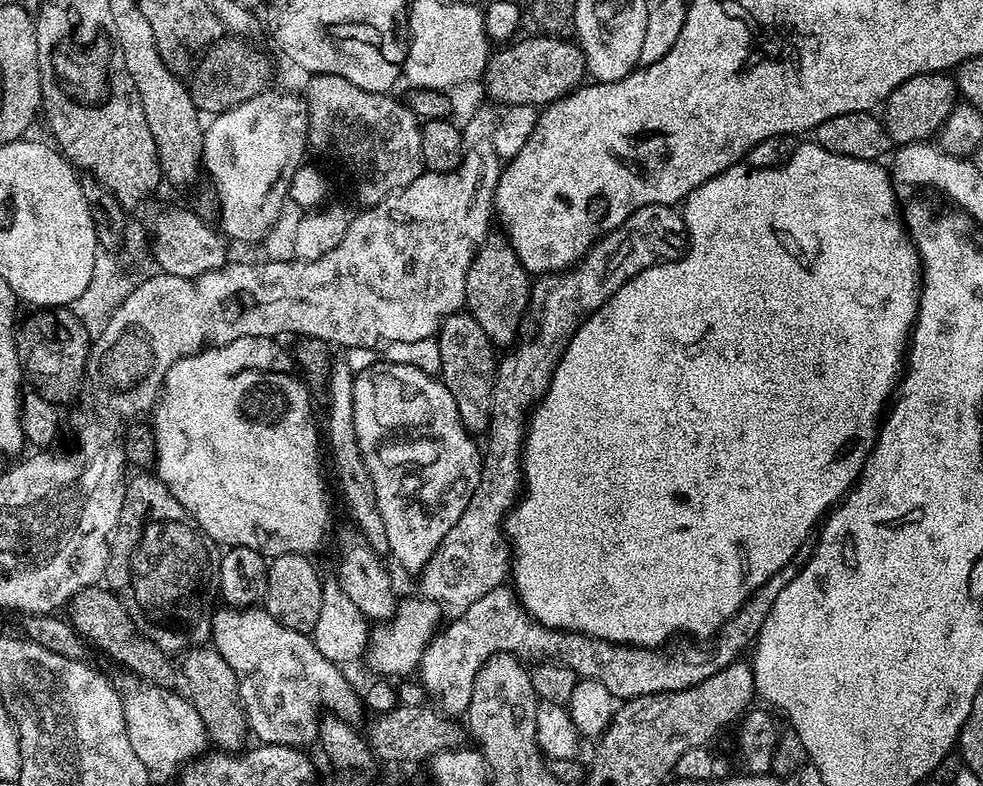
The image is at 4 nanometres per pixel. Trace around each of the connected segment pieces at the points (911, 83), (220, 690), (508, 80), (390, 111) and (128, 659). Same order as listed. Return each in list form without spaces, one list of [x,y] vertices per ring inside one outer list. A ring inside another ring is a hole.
[[[927,72],[907,79],[884,102],[882,119],[893,143],[901,146],[931,139],[958,103],[959,88],[949,73]]]
[[[214,646],[190,648],[183,653],[182,660],[184,660],[182,680],[184,676],[185,682],[188,683],[186,696],[191,700],[194,710],[198,710],[208,731],[209,741],[217,749],[233,754],[239,753],[249,743],[247,740],[250,740],[250,729],[238,694],[238,678],[234,678],[230,662],[226,662],[226,658],[222,658],[222,654],[218,654]]]
[[[535,35],[497,47],[500,49],[497,52],[495,49],[489,55],[488,69],[484,71],[482,84],[488,87],[497,105],[509,108],[527,104],[547,106],[570,95],[575,88],[585,83],[588,62],[579,43],[558,36]]]
[[[316,74],[309,80],[312,81],[308,84],[306,95],[307,147],[320,156],[333,156],[352,175],[352,184],[356,187],[361,205],[381,204],[387,196],[410,186],[414,178],[425,172],[420,133],[422,124],[403,99],[395,100],[395,95],[387,92],[362,90],[362,86],[354,86],[354,82],[346,82],[346,78],[338,78],[334,74]]]
[[[102,586],[84,588],[69,601],[69,610],[70,623],[77,633],[90,644],[92,642],[102,649],[108,657],[132,671],[129,673],[155,687],[171,689],[175,685],[174,678],[176,676],[177,679],[178,674],[177,671],[176,674],[174,672],[171,657],[137,631],[119,597],[114,595],[111,589]]]

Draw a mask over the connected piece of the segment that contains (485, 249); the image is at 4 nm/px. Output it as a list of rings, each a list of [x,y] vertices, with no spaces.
[[[489,235],[480,245],[466,276],[466,308],[478,326],[486,330],[493,345],[515,345],[530,312],[533,281],[518,254],[503,235]]]

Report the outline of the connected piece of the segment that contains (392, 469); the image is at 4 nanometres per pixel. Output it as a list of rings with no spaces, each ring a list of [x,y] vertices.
[[[377,362],[366,370],[355,373],[352,377],[354,382],[354,430],[358,434],[358,446],[362,450],[362,458],[366,462],[366,470],[370,470],[370,478],[374,478],[374,494],[378,498],[378,510],[382,514],[382,522],[386,522],[386,538],[390,538],[388,552],[396,560],[417,560],[423,562],[434,554],[434,550],[442,542],[442,538],[462,518],[462,510],[466,510],[466,502],[474,494],[474,490],[480,481],[480,466],[482,452],[473,437],[462,426],[458,418],[458,406],[454,406],[454,398],[450,390],[446,390],[444,381],[435,375],[428,375],[412,365],[391,364]]]

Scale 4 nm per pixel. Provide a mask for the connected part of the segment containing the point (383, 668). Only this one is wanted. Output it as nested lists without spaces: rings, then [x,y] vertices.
[[[421,596],[401,599],[392,619],[377,625],[371,631],[364,662],[367,662],[376,676],[404,678],[411,675],[408,673],[419,669],[421,658],[439,629],[440,616],[442,617],[441,607],[433,600],[426,600]]]

